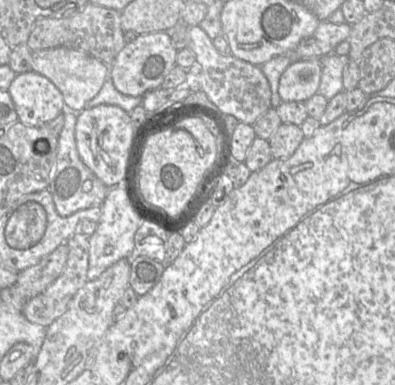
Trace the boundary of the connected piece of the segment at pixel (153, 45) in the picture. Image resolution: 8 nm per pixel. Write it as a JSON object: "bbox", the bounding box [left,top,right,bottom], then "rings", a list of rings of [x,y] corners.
{"bbox":[109,32,177,97],"rings":[[[152,32],[138,35],[127,43],[109,66],[109,77],[114,87],[127,96],[142,97],[145,92],[161,87],[165,76],[176,64],[177,50],[166,32]]]}

